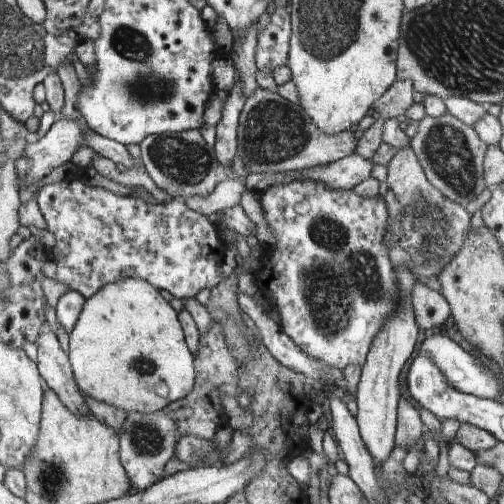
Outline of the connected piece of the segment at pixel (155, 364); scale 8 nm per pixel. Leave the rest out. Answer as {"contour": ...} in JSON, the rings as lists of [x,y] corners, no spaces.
{"contour":[[[126,278],[96,292],[85,300],[81,315],[69,334],[70,364],[82,392],[99,402],[125,410],[126,413],[150,414],[190,395],[194,390],[194,358],[184,342],[184,332],[176,310],[162,298],[153,284],[141,278]]]}

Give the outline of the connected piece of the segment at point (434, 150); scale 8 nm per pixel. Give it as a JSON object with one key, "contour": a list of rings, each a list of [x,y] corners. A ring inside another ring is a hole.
{"contour":[[[448,111],[438,118],[426,115],[419,122],[411,144],[424,174],[445,197],[454,204],[466,207],[487,188],[483,168],[486,144],[480,140],[474,128],[454,118]]]}

